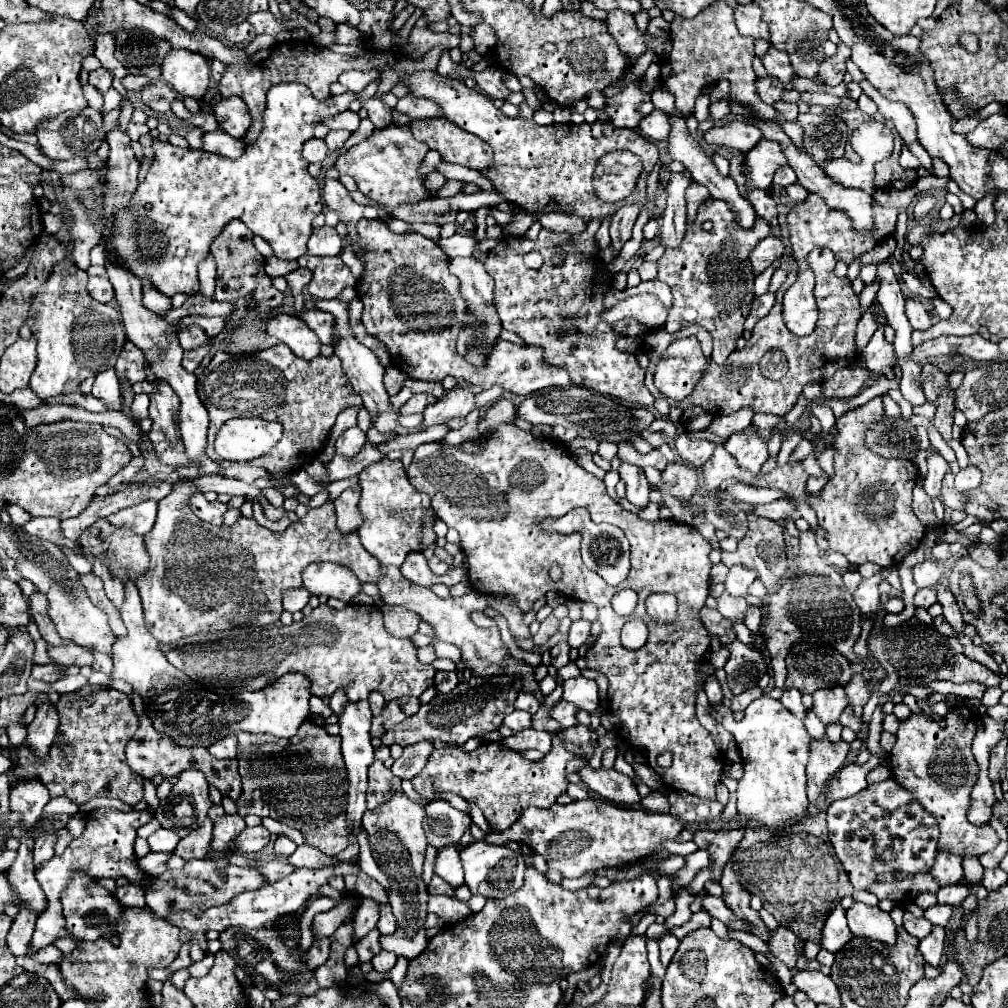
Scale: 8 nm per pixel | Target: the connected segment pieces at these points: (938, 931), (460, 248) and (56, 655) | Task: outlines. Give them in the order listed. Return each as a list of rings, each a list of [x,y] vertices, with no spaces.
[[[934,926],[932,934],[920,940],[920,952],[924,960],[932,966],[940,966],[942,950],[944,950],[944,940],[946,940],[946,930],[942,926]]]
[[[454,234],[446,240],[440,240],[440,248],[450,256],[450,258],[456,258],[456,256],[470,256],[476,248],[474,244],[474,238],[472,236],[462,236],[462,234]]]
[[[62,644],[62,646],[48,646],[48,656],[62,666],[92,666],[92,654],[80,646],[74,644]]]

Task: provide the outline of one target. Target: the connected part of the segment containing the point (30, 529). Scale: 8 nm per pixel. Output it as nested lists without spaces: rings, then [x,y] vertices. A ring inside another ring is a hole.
[[[32,518],[22,526],[24,532],[38,536],[42,540],[50,540],[54,544],[62,544],[64,548],[76,548],[76,544],[70,544],[70,540],[66,540],[60,532],[60,520],[56,518]]]

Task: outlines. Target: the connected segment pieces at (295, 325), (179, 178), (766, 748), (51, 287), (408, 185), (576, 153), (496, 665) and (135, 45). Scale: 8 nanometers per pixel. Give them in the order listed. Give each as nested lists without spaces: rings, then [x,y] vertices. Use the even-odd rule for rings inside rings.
[[[276,314],[268,320],[266,332],[280,342],[284,342],[296,356],[304,360],[312,360],[320,356],[320,340],[318,336],[306,326],[306,322],[290,316],[290,314]]]
[[[276,84],[268,92],[264,130],[258,142],[248,146],[236,160],[222,158],[204,150],[176,148],[172,144],[154,140],[156,158],[146,180],[138,184],[132,200],[134,204],[130,206],[130,210],[122,210],[116,216],[116,236],[112,242],[112,246],[118,248],[114,250],[116,262],[134,272],[138,278],[150,280],[166,296],[174,296],[178,292],[198,294],[196,266],[208,256],[212,240],[234,218],[242,220],[252,230],[252,234],[262,236],[274,250],[274,256],[282,260],[296,260],[304,256],[308,252],[306,242],[312,234],[312,220],[322,210],[322,196],[320,182],[308,174],[308,162],[302,158],[302,146],[314,136],[316,124],[320,124],[328,116],[346,112],[354,98],[356,96],[348,92],[342,96],[330,96],[330,100],[314,100],[312,92],[304,84]]]
[[[766,694],[746,708],[740,722],[734,720],[734,712],[724,704],[712,704],[710,716],[734,736],[740,750],[744,776],[738,782],[738,812],[744,814],[756,828],[772,832],[782,830],[792,820],[796,822],[804,818],[808,810],[804,768],[812,738],[802,720],[790,716],[790,712],[782,708],[780,700]]]
[[[60,260],[54,264],[46,284],[36,292],[32,306],[30,306],[30,316],[26,324],[30,326],[32,334],[36,336],[36,350],[38,350],[38,364],[34,370],[34,376],[30,378],[30,388],[44,400],[50,396],[60,396],[64,390],[64,384],[70,380],[86,380],[90,376],[96,376],[98,372],[104,372],[112,368],[118,360],[118,354],[122,352],[122,346],[126,342],[124,336],[124,324],[120,320],[120,312],[112,308],[110,304],[100,304],[88,294],[88,274],[80,270],[72,260]]]
[[[390,124],[382,130],[374,130],[372,136],[356,146],[352,146],[348,152],[344,152],[336,160],[336,170],[340,174],[348,174],[356,180],[358,190],[384,206],[386,210],[394,210],[402,204],[416,204],[422,198],[428,196],[428,190],[424,188],[424,180],[418,178],[418,168],[428,152],[428,146],[424,142],[418,142],[412,132],[410,124],[396,126]]]
[[[416,72],[416,74],[410,74],[410,76],[404,76],[404,82],[410,86],[410,94],[414,96],[424,96],[424,98],[432,98],[440,104],[440,108],[444,110],[444,116],[448,120],[452,120],[456,126],[460,126],[462,130],[482,138],[484,142],[488,142],[494,150],[494,170],[488,170],[486,176],[492,180],[494,188],[512,204],[512,206],[518,206],[518,208],[524,208],[526,212],[536,212],[538,208],[542,206],[548,206],[550,202],[550,196],[554,196],[552,201],[562,204],[562,206],[572,206],[574,212],[578,216],[590,216],[590,218],[600,218],[604,220],[606,216],[612,216],[618,208],[626,206],[626,204],[640,204],[640,210],[646,208],[646,202],[648,202],[648,194],[646,194],[646,186],[648,186],[648,174],[654,170],[654,164],[658,162],[658,148],[654,142],[646,140],[642,134],[638,134],[636,130],[628,130],[628,128],[616,128],[612,124],[606,124],[606,122],[594,122],[594,124],[588,124],[588,122],[582,122],[580,126],[576,124],[550,124],[550,126],[540,126],[536,124],[534,120],[524,120],[524,118],[508,118],[504,116],[488,96],[472,90],[472,88],[466,88],[464,82],[460,80],[450,80],[450,78],[444,78],[444,76],[438,76],[436,72]],[[612,150],[630,150],[634,152],[636,156],[640,156],[642,164],[644,164],[644,172],[638,180],[638,186],[636,190],[622,202],[616,202],[616,204],[608,204],[608,202],[602,202],[594,190],[592,190],[592,174],[594,174],[594,168],[600,160],[600,156],[604,152],[612,152]]]
[[[382,568],[382,580],[378,580],[376,586],[386,604],[398,604],[398,606],[404,606],[404,608],[416,612],[420,616],[420,620],[428,622],[434,628],[436,638],[456,644],[462,650],[462,660],[472,670],[472,674],[476,674],[476,676],[502,676],[502,674],[522,676],[522,692],[532,692],[534,696],[538,696],[540,704],[544,702],[540,684],[534,678],[534,668],[510,654],[510,650],[506,648],[506,644],[500,638],[500,630],[496,626],[494,628],[478,628],[470,620],[470,612],[486,608],[484,594],[470,592],[462,598],[446,598],[444,600],[444,598],[438,598],[430,588],[410,584],[410,580],[406,580],[402,576],[400,568]]]
[[[138,28],[118,32],[116,40],[116,58],[128,68],[130,74],[150,76],[150,80],[160,78],[160,66],[166,58],[166,52],[172,50],[166,40],[156,40],[146,32],[138,32]]]

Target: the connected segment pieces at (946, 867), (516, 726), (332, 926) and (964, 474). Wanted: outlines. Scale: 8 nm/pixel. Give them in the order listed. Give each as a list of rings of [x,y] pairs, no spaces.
[[[938,852],[930,874],[938,882],[938,886],[958,884],[964,878],[962,856],[956,856],[956,854],[950,854],[950,852]]]
[[[514,710],[510,716],[506,716],[504,726],[512,728],[514,732],[518,730],[526,730],[530,728],[530,712],[522,712],[522,710]]]
[[[344,898],[340,904],[336,904],[332,910],[316,914],[312,920],[312,930],[316,938],[330,938],[334,930],[344,922],[344,918],[352,912],[354,898]]]
[[[966,466],[964,470],[960,470],[956,474],[956,490],[958,492],[966,492],[966,490],[974,490],[976,486],[980,486],[980,478],[982,472],[976,466]]]

